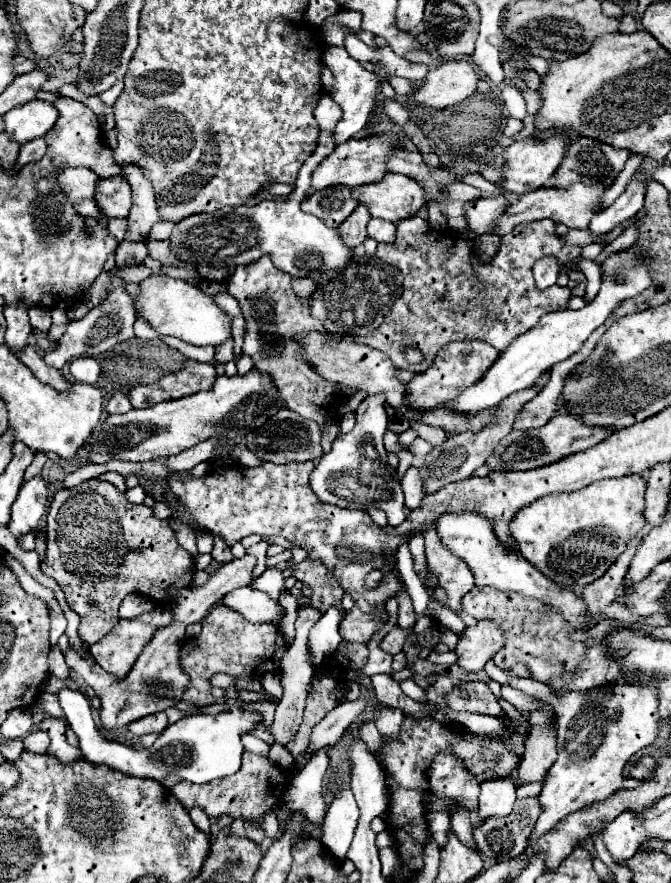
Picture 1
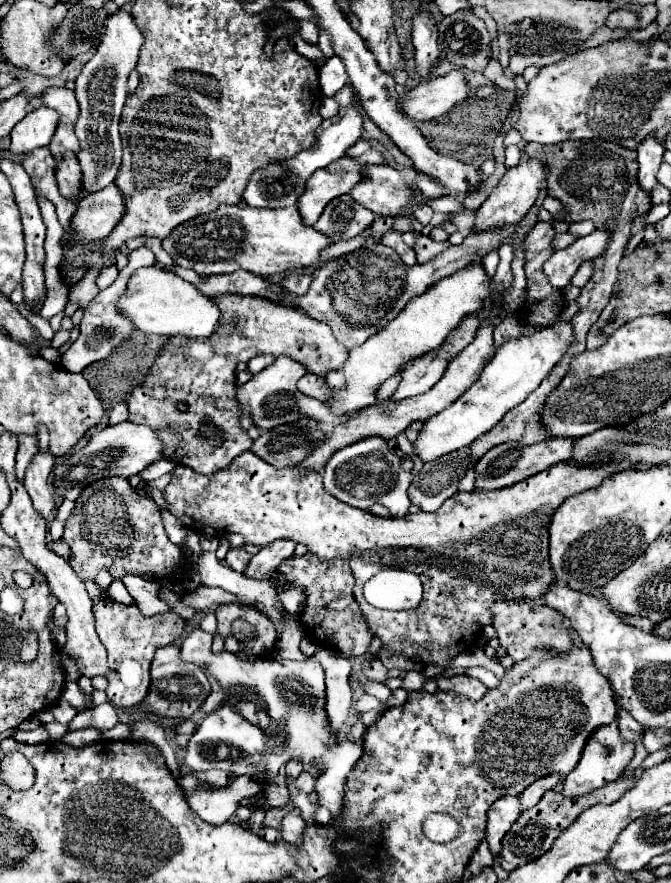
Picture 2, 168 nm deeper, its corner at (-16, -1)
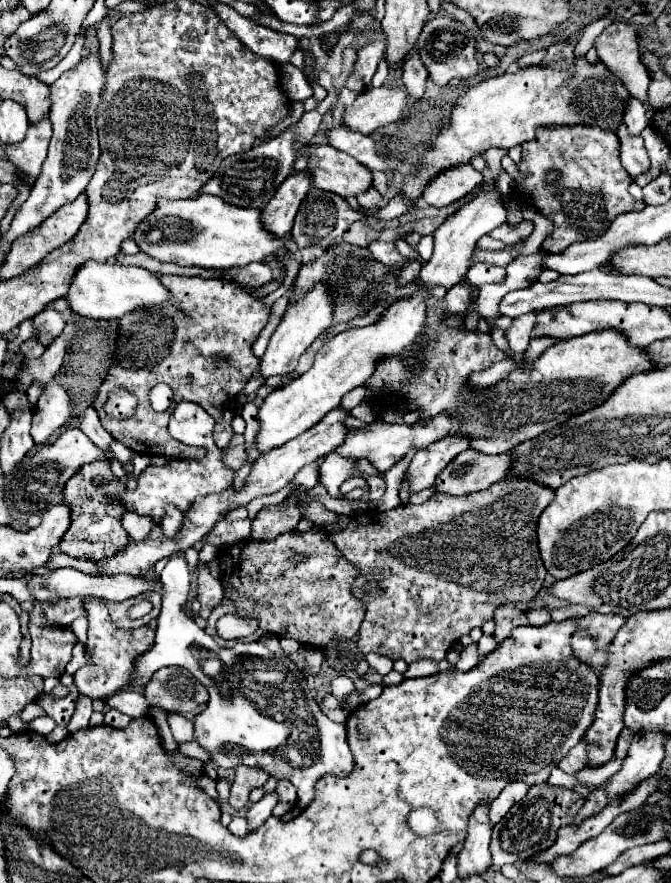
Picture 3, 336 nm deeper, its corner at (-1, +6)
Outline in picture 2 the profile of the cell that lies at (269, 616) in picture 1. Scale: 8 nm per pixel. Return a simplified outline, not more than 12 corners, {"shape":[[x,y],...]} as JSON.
{"shape":[[206,587],[184,593],[180,601],[198,611],[216,609],[238,599],[220,589]]}

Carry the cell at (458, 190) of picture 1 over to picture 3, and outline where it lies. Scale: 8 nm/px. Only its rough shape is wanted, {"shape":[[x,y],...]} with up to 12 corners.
{"shape":[[347,128],[327,132],[331,146],[371,170],[387,172],[387,158],[371,136]]}

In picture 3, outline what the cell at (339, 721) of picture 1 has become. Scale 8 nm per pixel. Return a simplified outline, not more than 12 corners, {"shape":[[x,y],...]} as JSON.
{"shape":[[277,792],[265,794],[251,804],[247,816],[249,830],[255,830],[271,816],[279,800]]}

